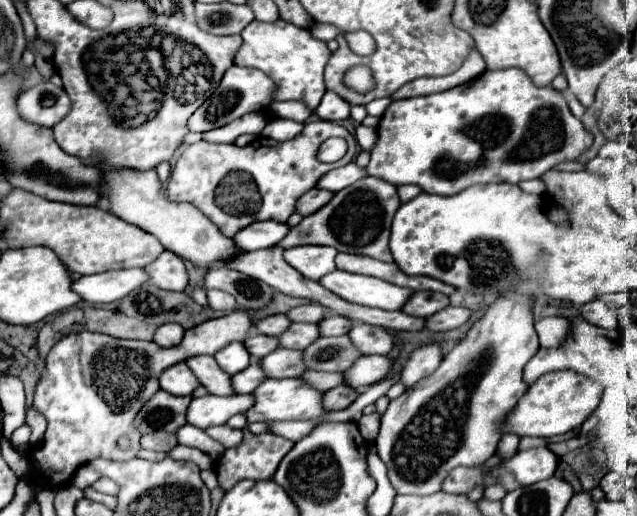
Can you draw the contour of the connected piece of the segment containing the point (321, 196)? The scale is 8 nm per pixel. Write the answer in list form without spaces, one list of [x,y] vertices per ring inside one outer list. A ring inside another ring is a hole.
[[[314,187],[314,189],[310,189],[308,193],[304,193],[304,195],[298,199],[298,203],[296,203],[296,211],[298,211],[300,215],[306,217],[306,215],[314,213],[316,209],[324,207],[324,203],[328,203],[332,197],[334,197],[334,195],[332,195],[330,191],[324,191],[324,189]]]

